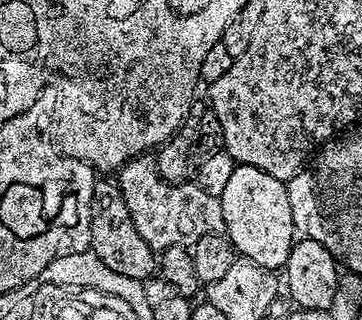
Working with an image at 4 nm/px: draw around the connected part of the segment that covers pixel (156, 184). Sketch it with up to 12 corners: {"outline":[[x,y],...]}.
{"outline":[[150,155],[117,173],[153,250],[224,231],[219,198],[168,184]]}

